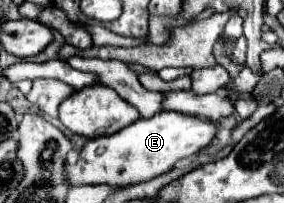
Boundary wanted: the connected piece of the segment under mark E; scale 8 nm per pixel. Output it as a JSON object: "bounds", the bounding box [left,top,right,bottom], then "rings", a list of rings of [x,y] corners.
{"bounds":[67,111,215,187],"rings":[[[161,111],[149,119],[137,119],[129,127],[115,135],[89,141],[79,153],[75,165],[67,165],[67,181],[71,185],[107,183],[113,187],[129,187],[141,181],[149,181],[161,173],[173,169],[181,159],[187,159],[205,149],[215,137],[215,123],[195,115],[183,115],[179,111]]]}

